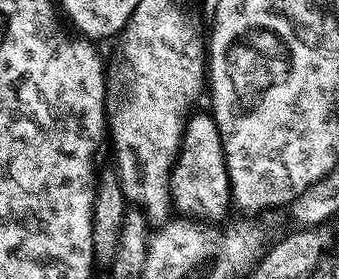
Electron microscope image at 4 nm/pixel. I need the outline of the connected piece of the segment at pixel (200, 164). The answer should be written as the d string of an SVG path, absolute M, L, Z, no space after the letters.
M194 113L187 118L182 144L178 150L178 160L170 170L170 201L177 210L178 207L182 210L179 212L183 216L218 221L225 216L222 214L232 207L230 178L218 126L213 114L205 114Z

